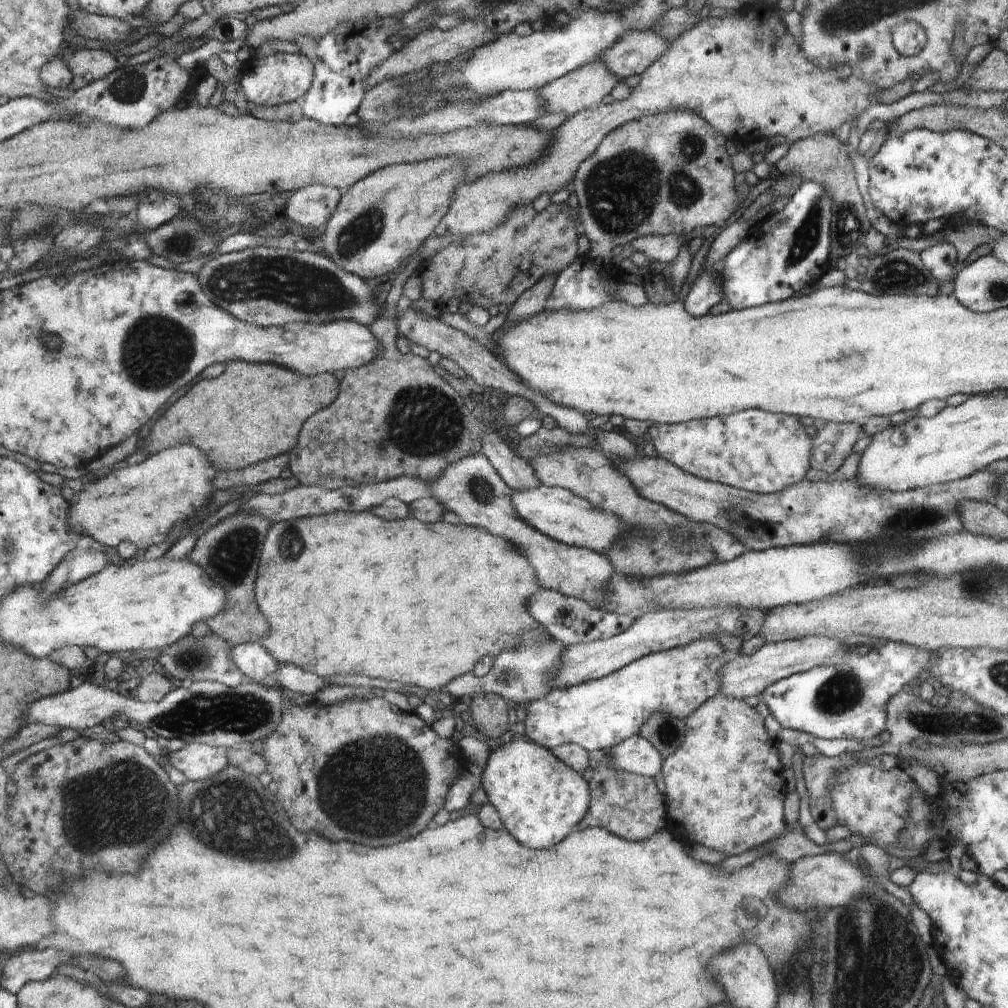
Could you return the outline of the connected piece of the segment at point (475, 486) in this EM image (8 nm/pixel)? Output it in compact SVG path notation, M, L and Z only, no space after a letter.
M477 454L464 457L437 480L430 482L433 496L441 500L444 510L460 517L462 524L482 527L500 538L506 539L513 551L524 555L536 571L538 583L567 597L576 597L590 606L602 608L605 603L607 584L611 581L614 567L606 554L586 547L577 547L558 542L528 524L513 505L513 489L498 474L486 456Z

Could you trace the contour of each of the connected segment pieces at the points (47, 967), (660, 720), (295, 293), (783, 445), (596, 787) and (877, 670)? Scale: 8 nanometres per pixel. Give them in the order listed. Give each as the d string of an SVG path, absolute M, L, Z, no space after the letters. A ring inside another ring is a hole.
M59 950L30 951L6 959L2 962L5 971L1 988L18 995L30 981L48 980L56 976L56 968L62 964L62 960Z
M656 713L647 718L640 727L639 734L657 748L663 759L667 759L681 747L685 736L684 728L685 722L679 718L668 713Z
M266 246L248 247L241 251L232 251L218 255L208 261L198 274L207 295L237 319L261 327L279 327L288 323L327 323L340 319L354 319L366 326L376 318L374 293L364 279L357 274L345 271L326 256L313 251L297 251Z
M744 410L727 417L708 417L685 423L652 423L648 429L658 457L712 482L752 491L779 493L804 480L810 468L812 440L796 416Z
M607 752L596 767L590 768L587 777L590 783L590 808L577 828L600 827L629 841L646 841L664 826L666 806L652 778L612 768L607 760Z
M885 641L879 648L872 647L868 656L851 652L840 665L820 665L803 673L794 673L768 685L758 698L766 702L770 714L783 728L832 740L870 740L886 729L886 703L916 678L920 666L929 668L926 667L928 660L930 652Z

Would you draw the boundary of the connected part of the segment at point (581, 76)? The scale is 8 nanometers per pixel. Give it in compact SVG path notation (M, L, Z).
M600 59L589 62L586 65L579 66L578 69L571 73L565 74L563 77L557 78L554 82L543 86L536 92L543 99L543 110L546 114L562 112L566 116L574 116L576 113L582 113L585 110L593 109L602 102L602 98L606 98L612 89L617 86L620 78L607 69L605 63Z

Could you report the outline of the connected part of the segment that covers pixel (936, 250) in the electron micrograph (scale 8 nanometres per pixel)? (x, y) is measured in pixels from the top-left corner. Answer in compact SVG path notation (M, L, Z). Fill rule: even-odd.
M948 242L934 244L919 252L923 265L933 274L938 286L952 280L954 265L958 260L958 249Z

